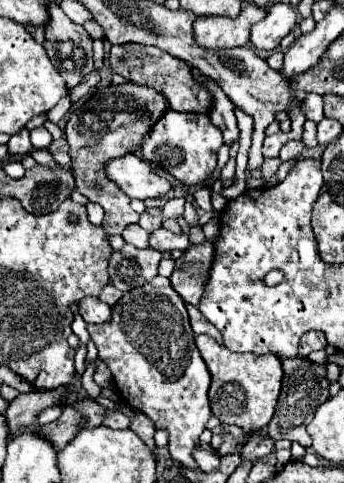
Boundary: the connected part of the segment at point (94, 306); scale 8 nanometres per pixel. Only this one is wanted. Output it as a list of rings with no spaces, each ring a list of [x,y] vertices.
[[[83,298],[79,302],[79,314],[83,316],[83,320],[87,324],[89,322],[103,324],[103,322],[107,322],[111,318],[111,308],[105,302],[101,302],[99,298]]]

